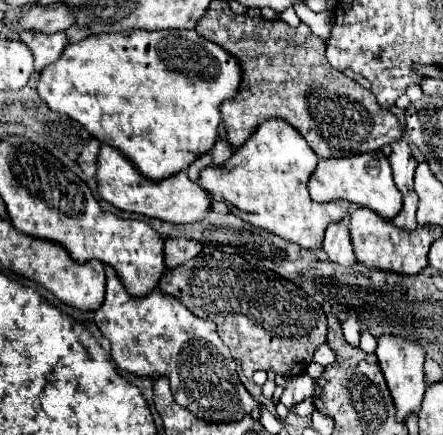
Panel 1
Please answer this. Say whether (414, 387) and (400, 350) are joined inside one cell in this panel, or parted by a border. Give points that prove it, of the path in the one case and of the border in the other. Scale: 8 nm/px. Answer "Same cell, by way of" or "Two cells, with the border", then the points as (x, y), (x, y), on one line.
Same cell, by way of (408, 386)

